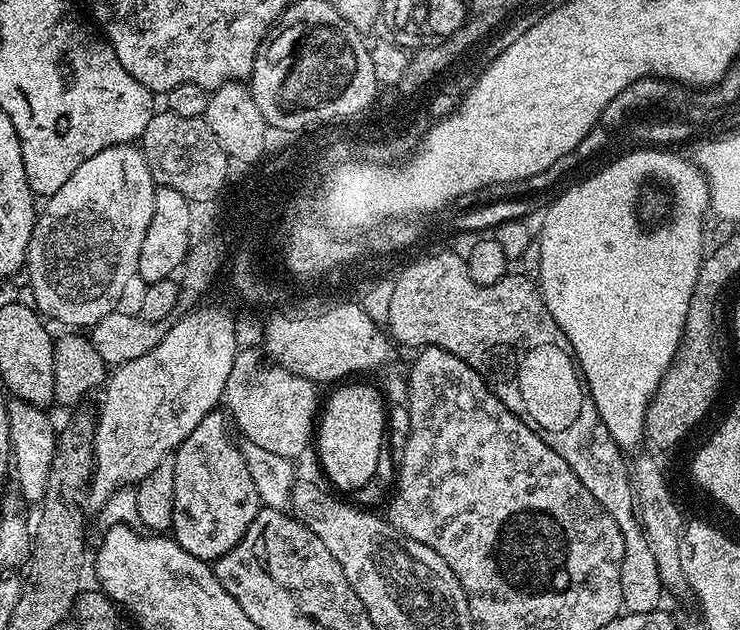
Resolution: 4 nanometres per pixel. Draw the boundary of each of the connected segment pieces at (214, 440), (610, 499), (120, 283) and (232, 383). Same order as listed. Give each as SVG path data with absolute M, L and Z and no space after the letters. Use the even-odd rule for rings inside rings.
M223 411L208 412L180 443L170 460L174 466L171 535L190 554L209 562L225 556L242 539L262 507L250 470L246 470L239 443L228 437L227 423Z
M600 418L594 420L574 420L574 428L570 430L570 436L562 438L564 442L574 442L574 450L562 450L555 448L554 454L574 470L578 482L594 494L594 498L601 506L612 514L620 533L624 539L624 557L620 567L620 581L622 582L622 602L628 612L646 614L661 607L660 594L662 594L661 582L659 580L658 565L654 554L648 545L647 538L638 521L637 513L634 511L634 499L632 493L632 481L630 479L630 468L626 463L622 450L617 447L610 438L610 432L606 426L600 423Z
M117 144L82 162L64 185L47 197L45 204L48 205L45 208L43 205L36 217L26 257L34 304L45 317L53 316L60 324L73 324L76 327L73 329L84 330L117 311L119 304L116 303L123 298L132 276L134 280L137 275L138 254L154 214L157 187L143 151L132 144Z
M240 350L236 353L236 361L224 387L223 403L228 404L227 415L234 424L236 419L237 426L244 431L243 439L255 442L262 450L296 458L307 446L308 427L311 424L313 427L314 424L312 400L308 397L309 385L294 382L294 377L289 372L277 368L275 363L269 362L259 351L257 352ZM283 424L288 424L288 428L280 428Z

